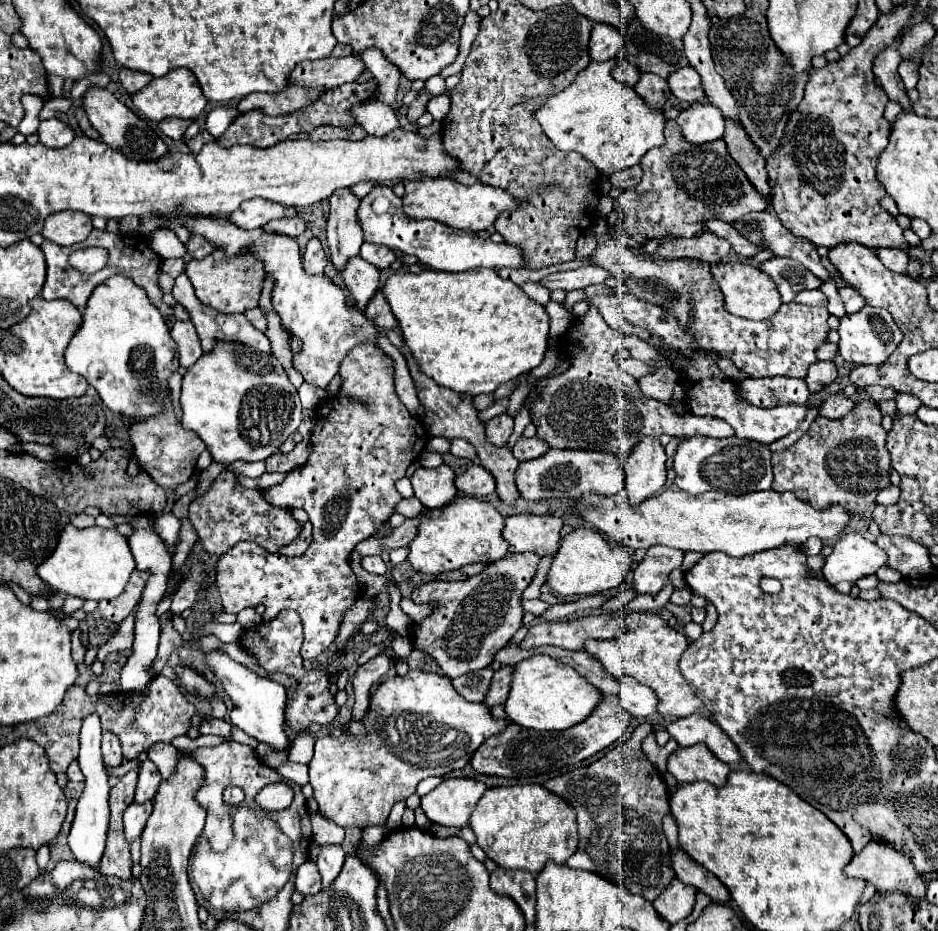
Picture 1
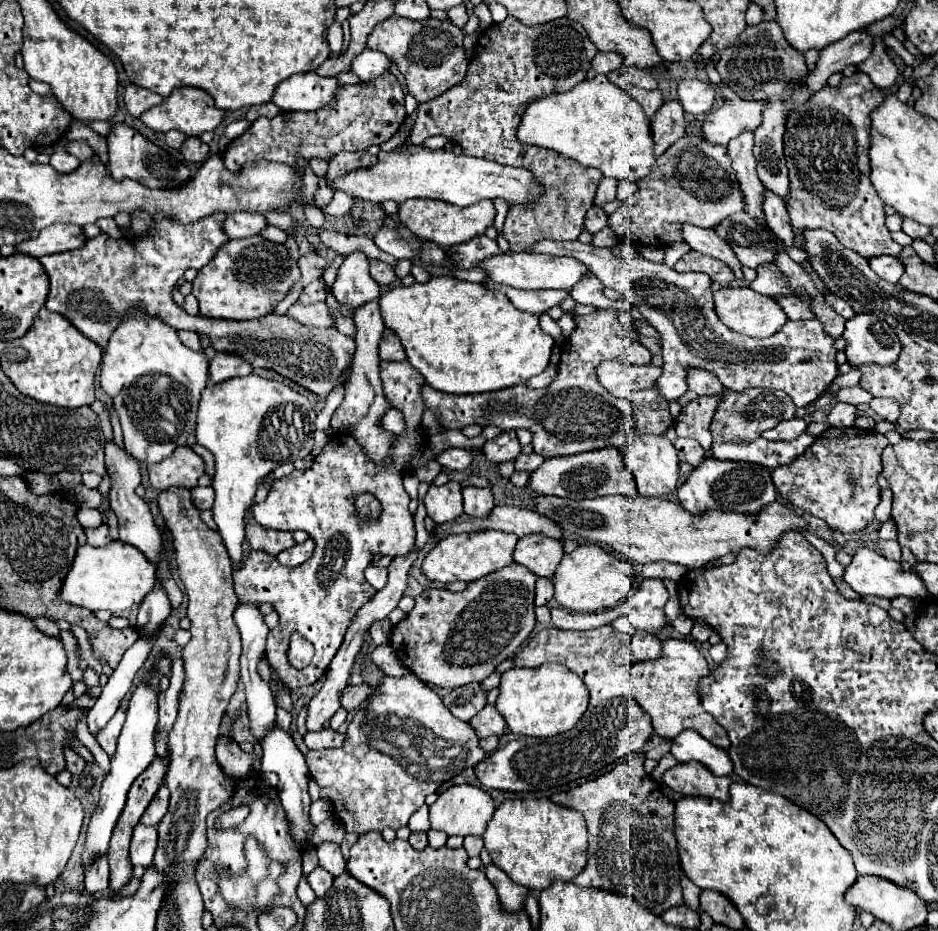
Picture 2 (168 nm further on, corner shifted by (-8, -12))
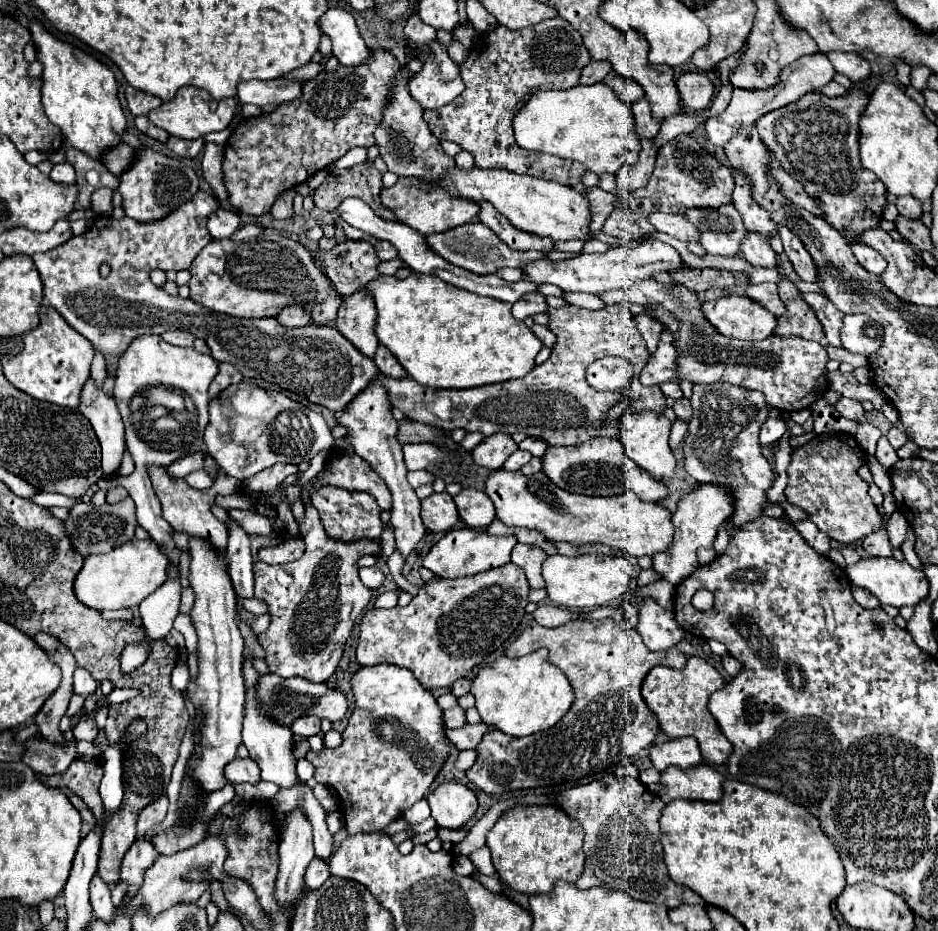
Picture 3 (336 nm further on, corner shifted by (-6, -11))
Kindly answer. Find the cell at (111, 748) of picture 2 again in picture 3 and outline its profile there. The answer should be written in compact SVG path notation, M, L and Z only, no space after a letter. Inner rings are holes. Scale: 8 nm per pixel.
M92 719L80 721L76 727L72 727L72 731L74 731L74 737L78 741L94 741L96 735L98 735L98 727L96 727L96 723Z

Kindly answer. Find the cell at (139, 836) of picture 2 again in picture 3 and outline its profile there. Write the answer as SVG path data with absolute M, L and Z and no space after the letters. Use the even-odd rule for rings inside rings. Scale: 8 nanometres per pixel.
M136 839L134 845L128 849L124 861L122 861L122 869L120 869L120 881L124 881L128 885L126 889L126 899L132 899L142 881L144 881L144 873L150 865L154 865L154 861L158 859L158 851L154 849L150 839Z

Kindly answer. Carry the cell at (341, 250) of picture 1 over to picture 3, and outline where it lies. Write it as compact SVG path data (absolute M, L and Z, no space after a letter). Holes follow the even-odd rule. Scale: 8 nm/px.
M364 289L344 297L344 305L338 311L336 329L366 357L374 357L378 337L374 333L376 307L372 297L364 295Z

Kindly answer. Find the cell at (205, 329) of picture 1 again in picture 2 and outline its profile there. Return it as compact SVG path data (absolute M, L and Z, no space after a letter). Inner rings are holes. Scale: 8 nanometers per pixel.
M216 352L214 358L210 360L210 380L212 382L224 382L234 376L246 376L254 368L250 362L244 362L238 354L228 354L228 352Z

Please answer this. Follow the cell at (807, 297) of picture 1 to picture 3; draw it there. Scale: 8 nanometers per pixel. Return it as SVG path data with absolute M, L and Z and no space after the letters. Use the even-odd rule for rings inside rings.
M750 283L744 295L750 297L754 303L760 303L764 309L768 309L774 315L786 313L784 303L780 301L778 289L774 283Z

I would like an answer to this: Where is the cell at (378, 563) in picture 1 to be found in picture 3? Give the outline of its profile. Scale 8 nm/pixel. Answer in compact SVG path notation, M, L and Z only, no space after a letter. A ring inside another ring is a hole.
M364 567L364 569L360 569L360 579L368 589L378 589L384 581L384 575L378 567Z

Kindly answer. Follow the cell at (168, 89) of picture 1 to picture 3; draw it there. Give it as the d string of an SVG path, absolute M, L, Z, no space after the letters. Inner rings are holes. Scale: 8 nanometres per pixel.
M182 87L182 89L178 89L174 99L170 99L170 101L162 103L158 109L150 111L148 119L156 127L168 131L170 135L176 135L176 137L182 137L182 139L198 139L198 137L204 137L204 135L208 135L212 131L226 129L230 125L230 121L232 121L236 105L238 105L238 101L232 99L232 97L214 103L212 97L206 91L196 89L196 87Z

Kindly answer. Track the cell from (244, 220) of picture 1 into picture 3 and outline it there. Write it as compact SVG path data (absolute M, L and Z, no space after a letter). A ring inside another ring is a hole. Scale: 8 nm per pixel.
M216 209L210 217L208 217L208 231L212 235L212 239L226 239L230 237L240 225L240 217L232 211L226 209Z

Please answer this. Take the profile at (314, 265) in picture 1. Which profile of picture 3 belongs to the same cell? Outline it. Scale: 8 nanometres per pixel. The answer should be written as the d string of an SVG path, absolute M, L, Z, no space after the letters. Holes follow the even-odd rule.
M286 307L278 315L278 323L284 325L284 327L288 327L288 329L304 327L304 325L310 323L310 315L302 307Z

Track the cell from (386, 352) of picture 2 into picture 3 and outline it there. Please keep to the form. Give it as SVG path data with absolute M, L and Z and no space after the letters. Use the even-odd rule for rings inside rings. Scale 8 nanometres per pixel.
M384 345L378 347L378 351L374 355L374 363L380 369L380 373L386 375L386 377L394 377L394 379L404 379L406 377L406 371L402 369L402 365L398 365L394 355Z

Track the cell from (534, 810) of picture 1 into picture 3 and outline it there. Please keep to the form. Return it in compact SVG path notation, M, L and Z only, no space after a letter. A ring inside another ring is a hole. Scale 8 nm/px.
M532 805L532 807L512 807L508 809L496 825L488 831L486 845L492 853L492 863L498 877L514 891L526 895L550 893L558 879L576 883L584 871L582 853L584 829L568 817L560 807L552 805Z

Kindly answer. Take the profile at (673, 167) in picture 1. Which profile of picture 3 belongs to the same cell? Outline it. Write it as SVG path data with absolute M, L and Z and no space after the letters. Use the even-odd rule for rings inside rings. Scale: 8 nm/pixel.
M678 135L658 149L656 167L648 185L630 195L628 211L622 209L610 213L610 217L602 225L602 233L630 241L632 237L654 231L654 227L646 221L650 213L664 211L664 213L682 215L690 207L716 209L732 201L732 191L734 191L734 179L730 175L730 169L724 167L718 159L714 159L710 153L706 153L690 135Z

